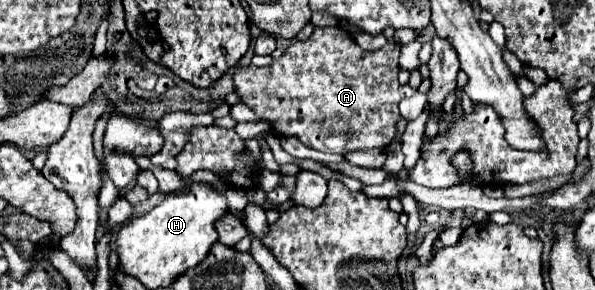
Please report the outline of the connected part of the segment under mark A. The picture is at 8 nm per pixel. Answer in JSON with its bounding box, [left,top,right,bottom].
[235,28,399,154]

